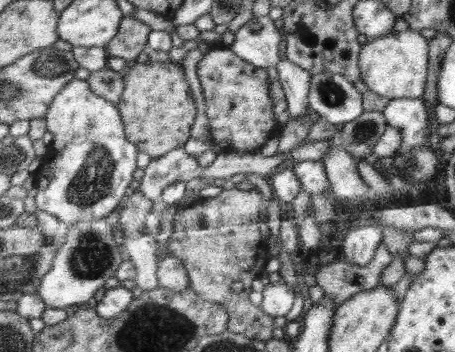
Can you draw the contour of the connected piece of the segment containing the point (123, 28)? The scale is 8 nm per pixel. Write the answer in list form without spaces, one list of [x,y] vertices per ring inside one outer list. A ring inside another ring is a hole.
[[[123,16],[119,31],[104,49],[109,56],[122,57],[125,60],[137,59],[141,51],[147,51],[151,32],[149,25],[133,18]]]

